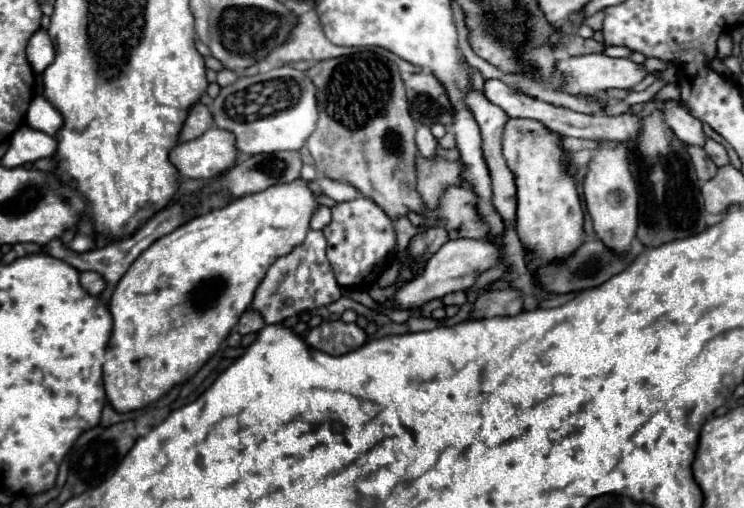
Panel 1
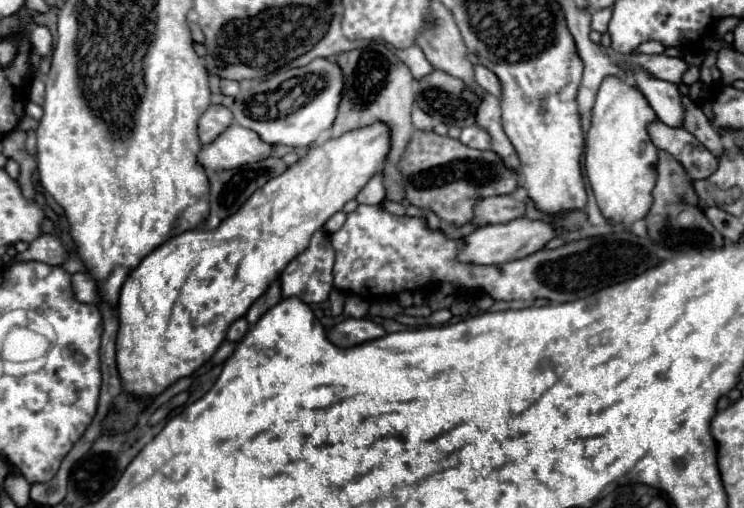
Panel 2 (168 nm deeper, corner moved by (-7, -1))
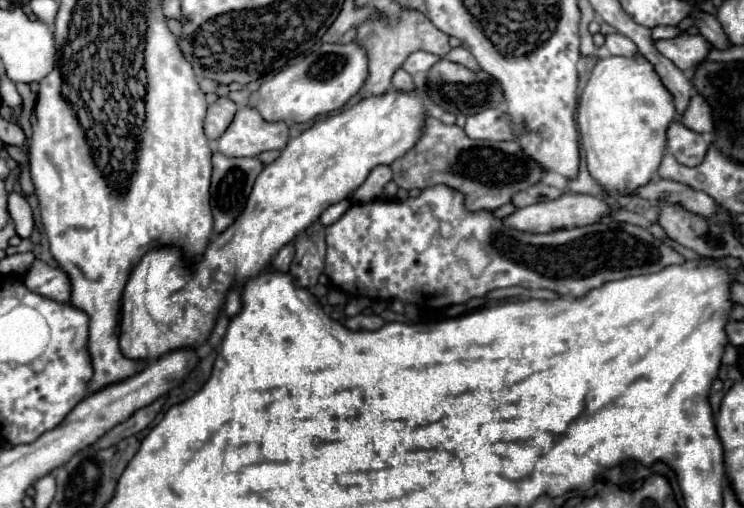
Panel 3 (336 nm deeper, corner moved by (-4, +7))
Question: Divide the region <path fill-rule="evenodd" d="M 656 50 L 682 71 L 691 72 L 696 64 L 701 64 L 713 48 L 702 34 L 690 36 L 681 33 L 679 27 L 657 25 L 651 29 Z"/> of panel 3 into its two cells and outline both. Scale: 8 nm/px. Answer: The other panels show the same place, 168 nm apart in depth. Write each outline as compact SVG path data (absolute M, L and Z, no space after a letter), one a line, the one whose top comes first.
M657 25L651 29L652 39L656 41L673 39L674 37L678 37L678 35L682 34L679 27L672 26L663 26Z
M683 33L673 39L656 41L655 46L665 59L686 73L691 72L696 64L701 64L713 48L702 34L690 36Z

